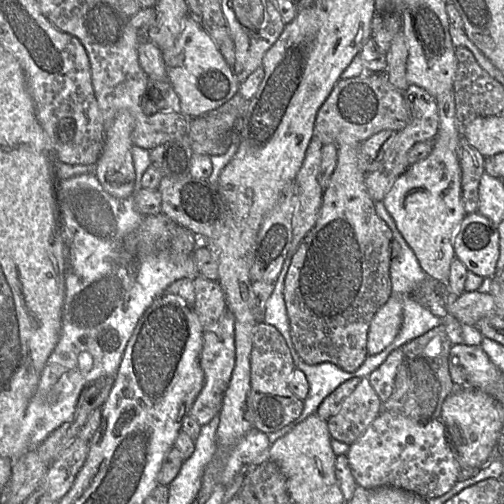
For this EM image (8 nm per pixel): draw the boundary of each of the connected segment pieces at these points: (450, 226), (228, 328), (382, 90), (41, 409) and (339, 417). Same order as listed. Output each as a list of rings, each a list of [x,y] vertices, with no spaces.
[[[453,90],[436,98],[439,130],[430,154],[410,165],[400,175],[382,201],[421,268],[430,279],[446,286],[455,256],[454,235],[466,216],[461,192],[461,168],[457,149],[461,135],[456,127],[456,106]]]
[[[226,309],[218,322],[211,328],[207,328],[203,335],[200,365],[204,373],[204,386],[190,410],[191,415],[201,427],[209,423],[216,415],[219,415],[223,397],[235,366],[235,360],[235,317]]]
[[[364,73],[358,77],[339,79],[319,108],[314,135],[325,144],[361,144],[383,131],[401,131],[409,124],[409,108],[403,92],[396,89],[386,73]]]
[[[134,146],[131,148],[133,164],[135,168],[135,185],[133,193],[125,198],[118,199],[110,195],[106,192],[99,182],[98,178],[94,173],[91,174],[83,174],[74,176],[71,178],[63,179],[58,182],[57,186],[57,200],[60,210],[60,215],[62,219],[62,234],[64,238],[64,242],[66,245],[66,279],[65,279],[65,298],[62,309],[62,324],[61,324],[61,333],[58,340],[58,343],[49,356],[47,363],[41,373],[40,381],[38,384],[37,391],[31,401],[29,402],[25,417],[24,424],[28,427],[28,436],[29,436],[29,447],[30,449],[37,449],[37,447],[56,429],[58,429],[64,423],[67,423],[72,420],[74,413],[76,411],[76,406],[78,403],[78,399],[84,387],[90,383],[91,381],[97,380],[101,377],[109,377],[116,376],[117,371],[119,369],[120,363],[122,361],[126,346],[134,332],[134,329],[144,314],[144,312],[153,304],[153,302],[160,297],[163,292],[175,281],[182,278],[192,278],[197,277],[198,271],[196,264],[194,262],[193,256],[187,256],[182,254],[181,252],[167,252],[169,250],[169,246],[165,246],[164,249],[161,249],[159,252],[155,252],[146,257],[134,257],[131,253],[129,253],[124,247],[124,240],[128,235],[133,233],[141,224],[144,216],[141,215],[136,207],[135,207],[135,196],[136,194],[143,189],[141,185],[141,180],[146,172],[146,170],[151,165],[150,152],[141,147]]]
[[[362,378],[354,391],[344,399],[338,412],[327,420],[331,438],[351,446],[382,411],[382,401],[374,391],[368,378]]]

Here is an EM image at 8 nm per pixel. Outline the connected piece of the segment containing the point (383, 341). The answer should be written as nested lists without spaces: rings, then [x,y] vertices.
[[[392,295],[374,315],[367,339],[368,355],[376,355],[386,349],[397,336],[403,320],[401,296]]]

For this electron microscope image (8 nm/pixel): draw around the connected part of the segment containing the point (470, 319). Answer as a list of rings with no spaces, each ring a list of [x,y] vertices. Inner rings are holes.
[[[464,291],[456,301],[450,302],[446,298],[445,294],[445,305],[448,313],[455,317],[460,323],[476,326],[478,321],[484,316],[496,314],[494,299],[490,293],[481,293],[478,291]]]

